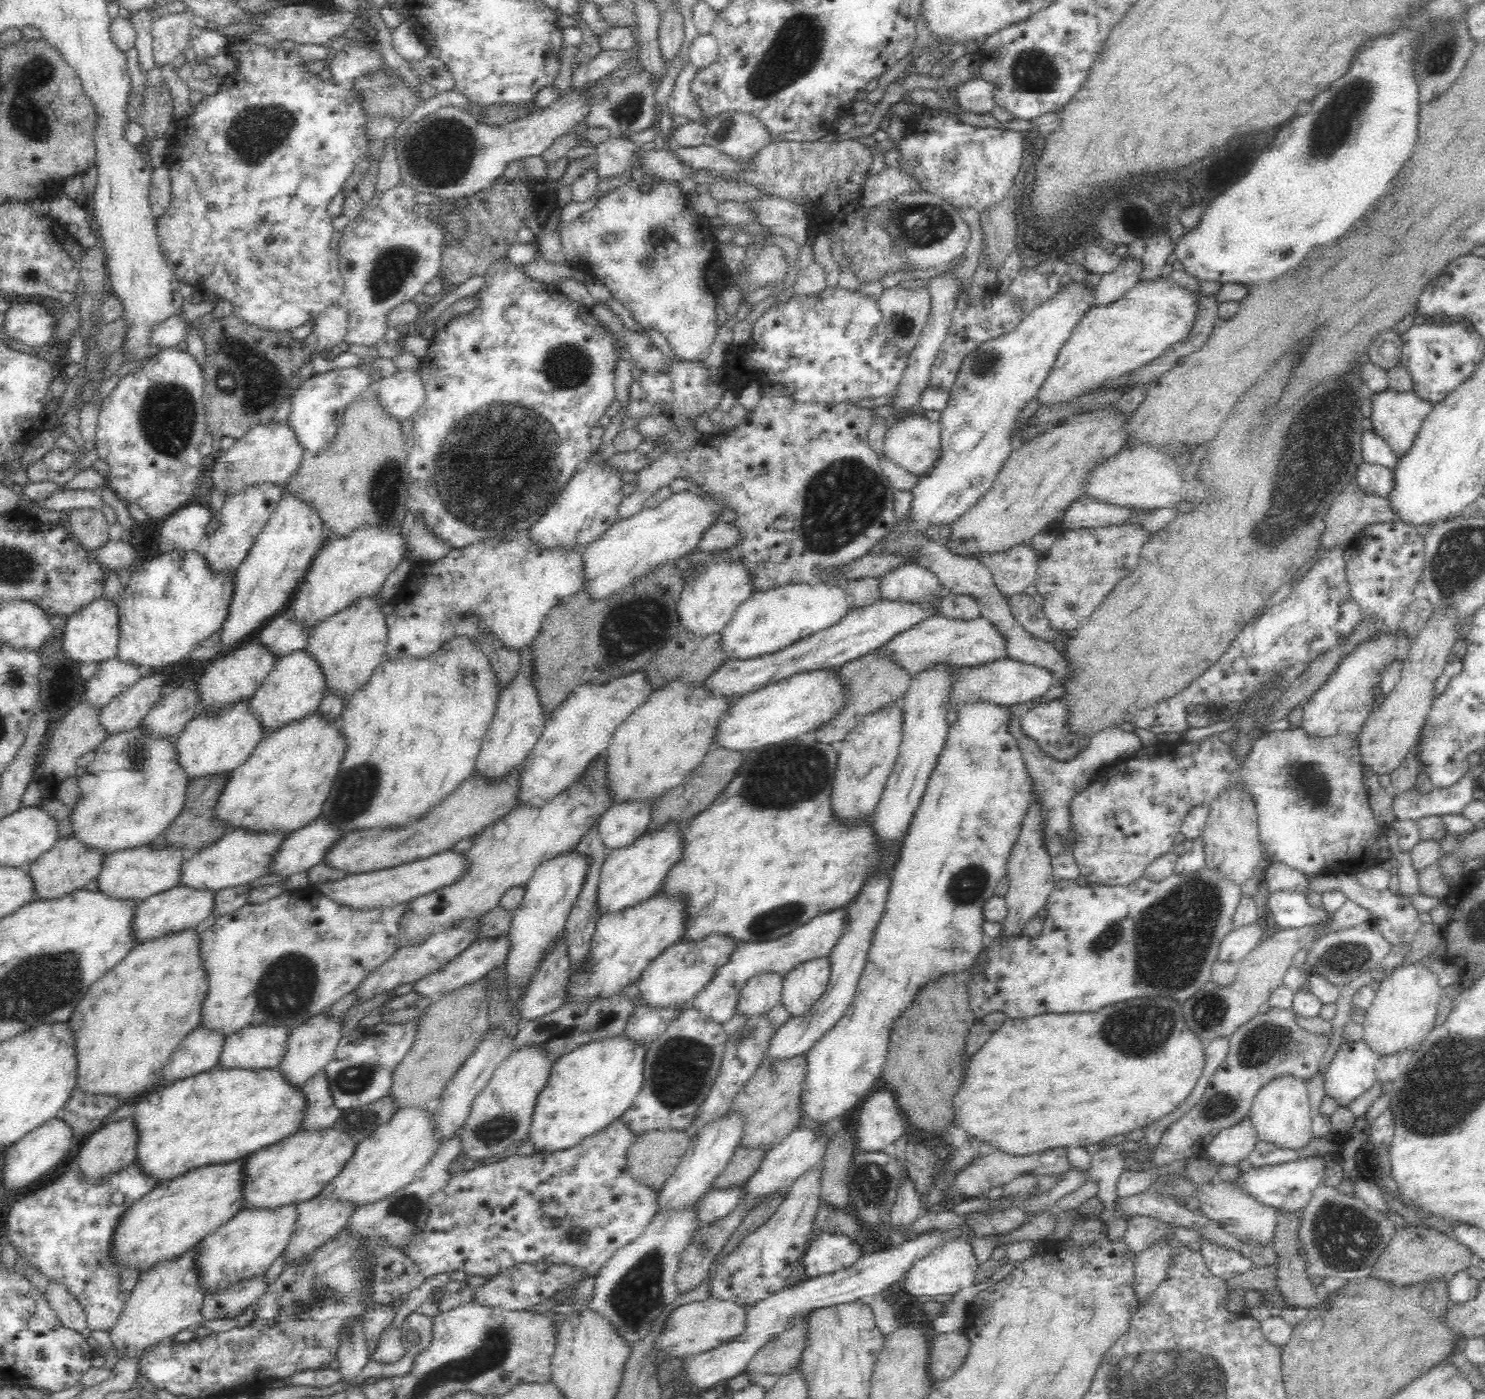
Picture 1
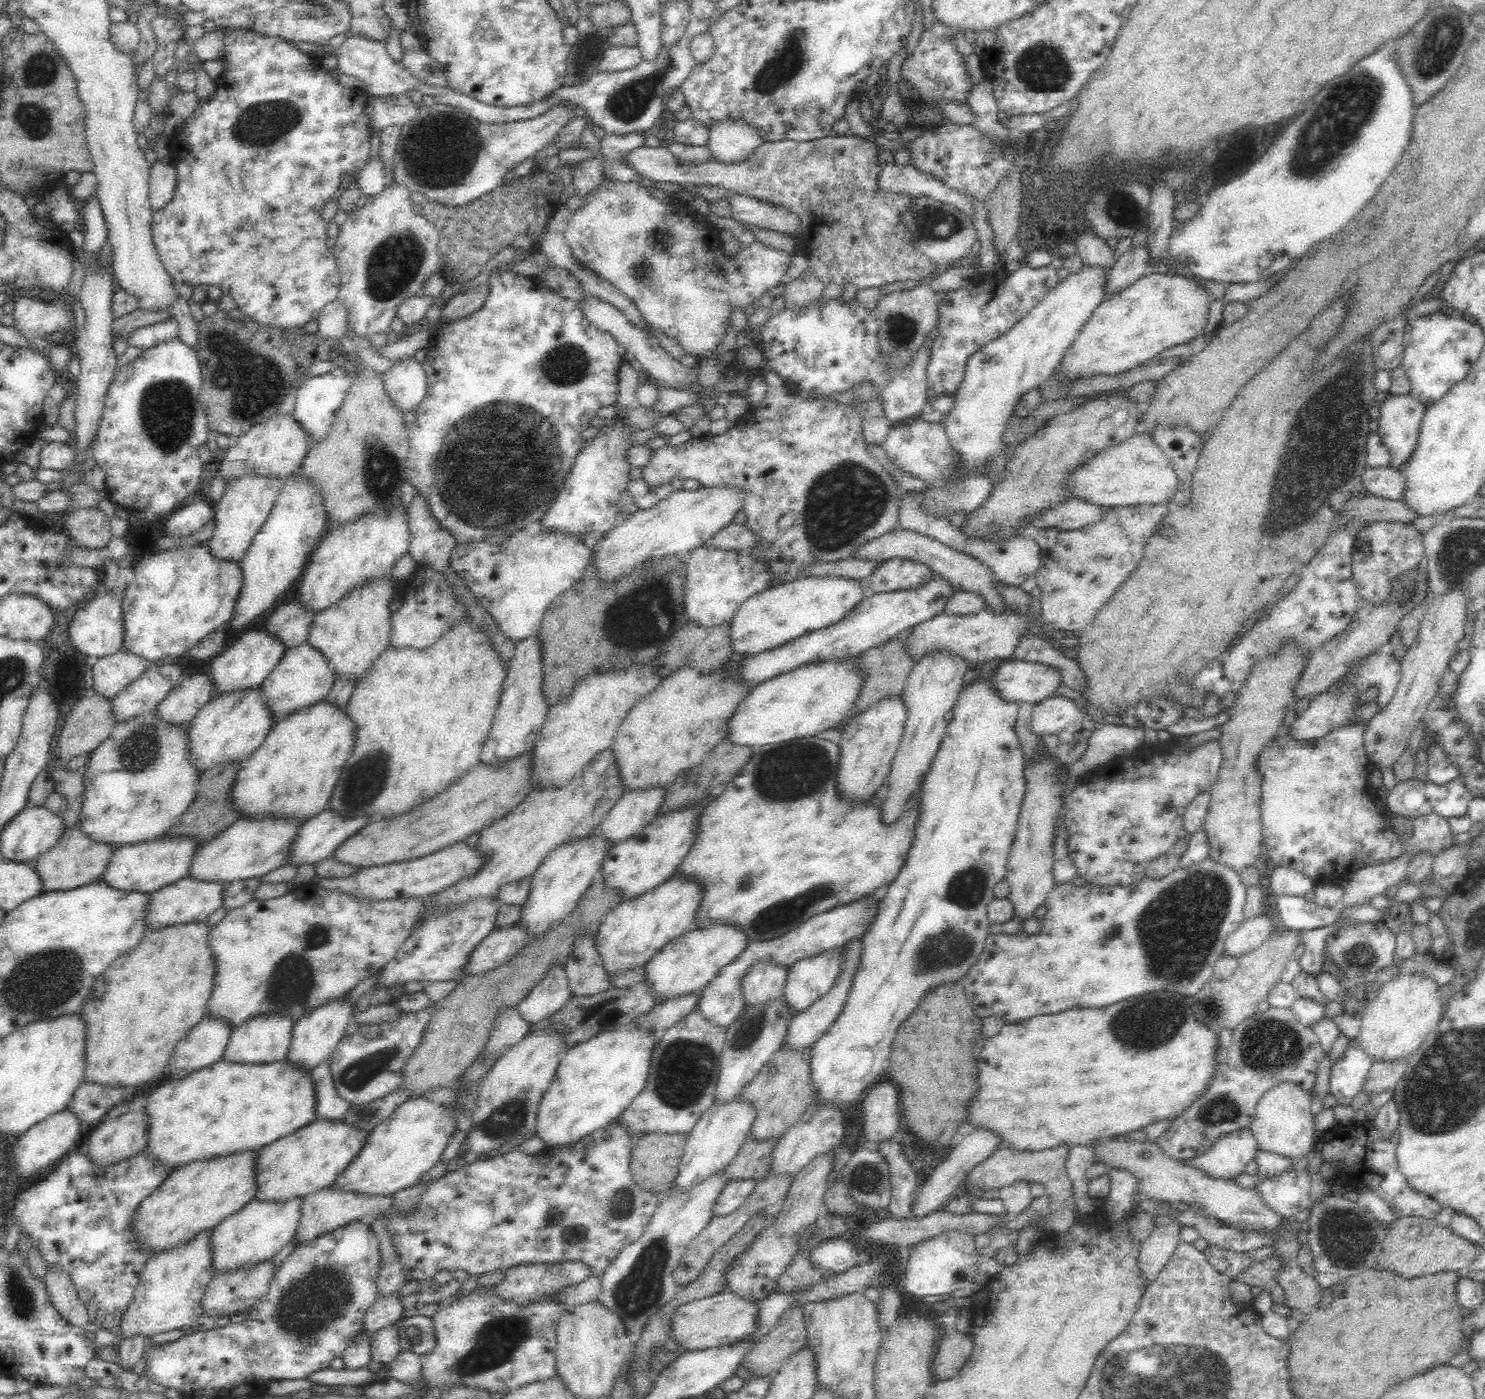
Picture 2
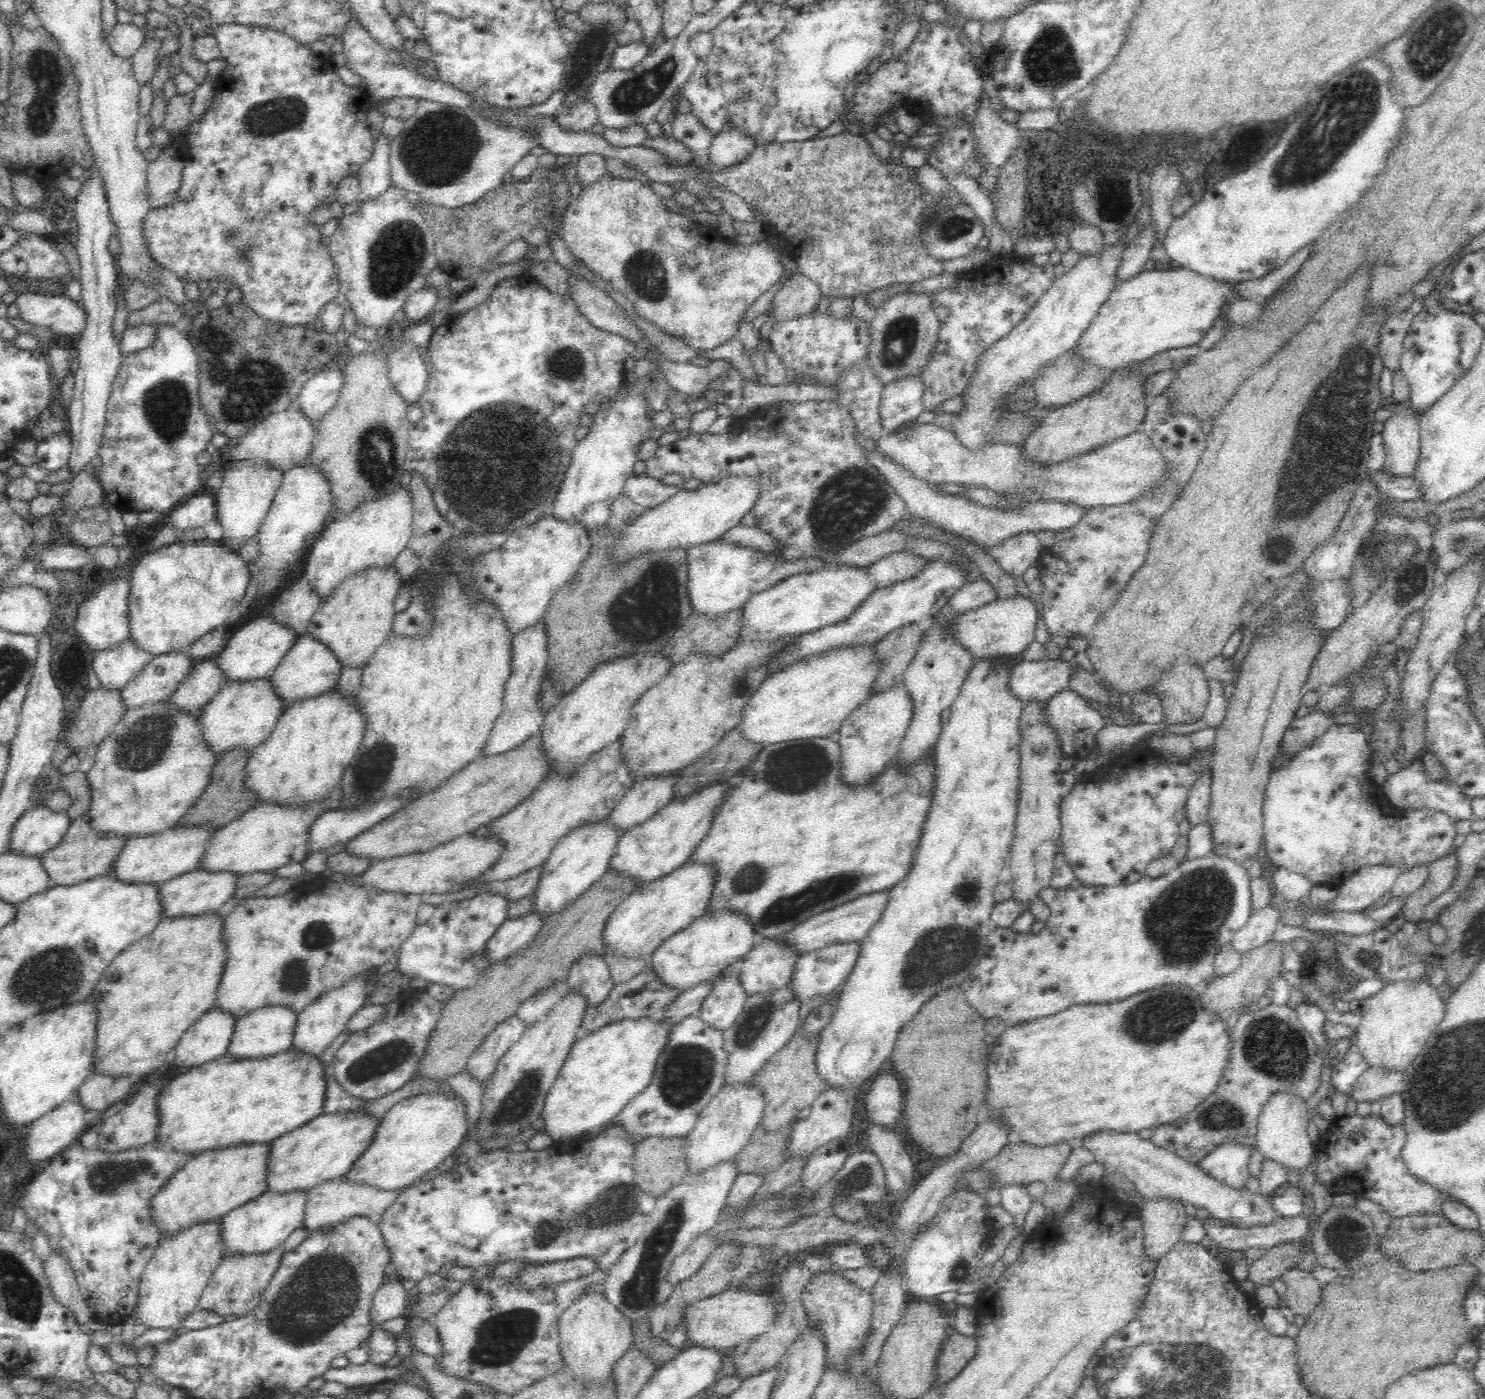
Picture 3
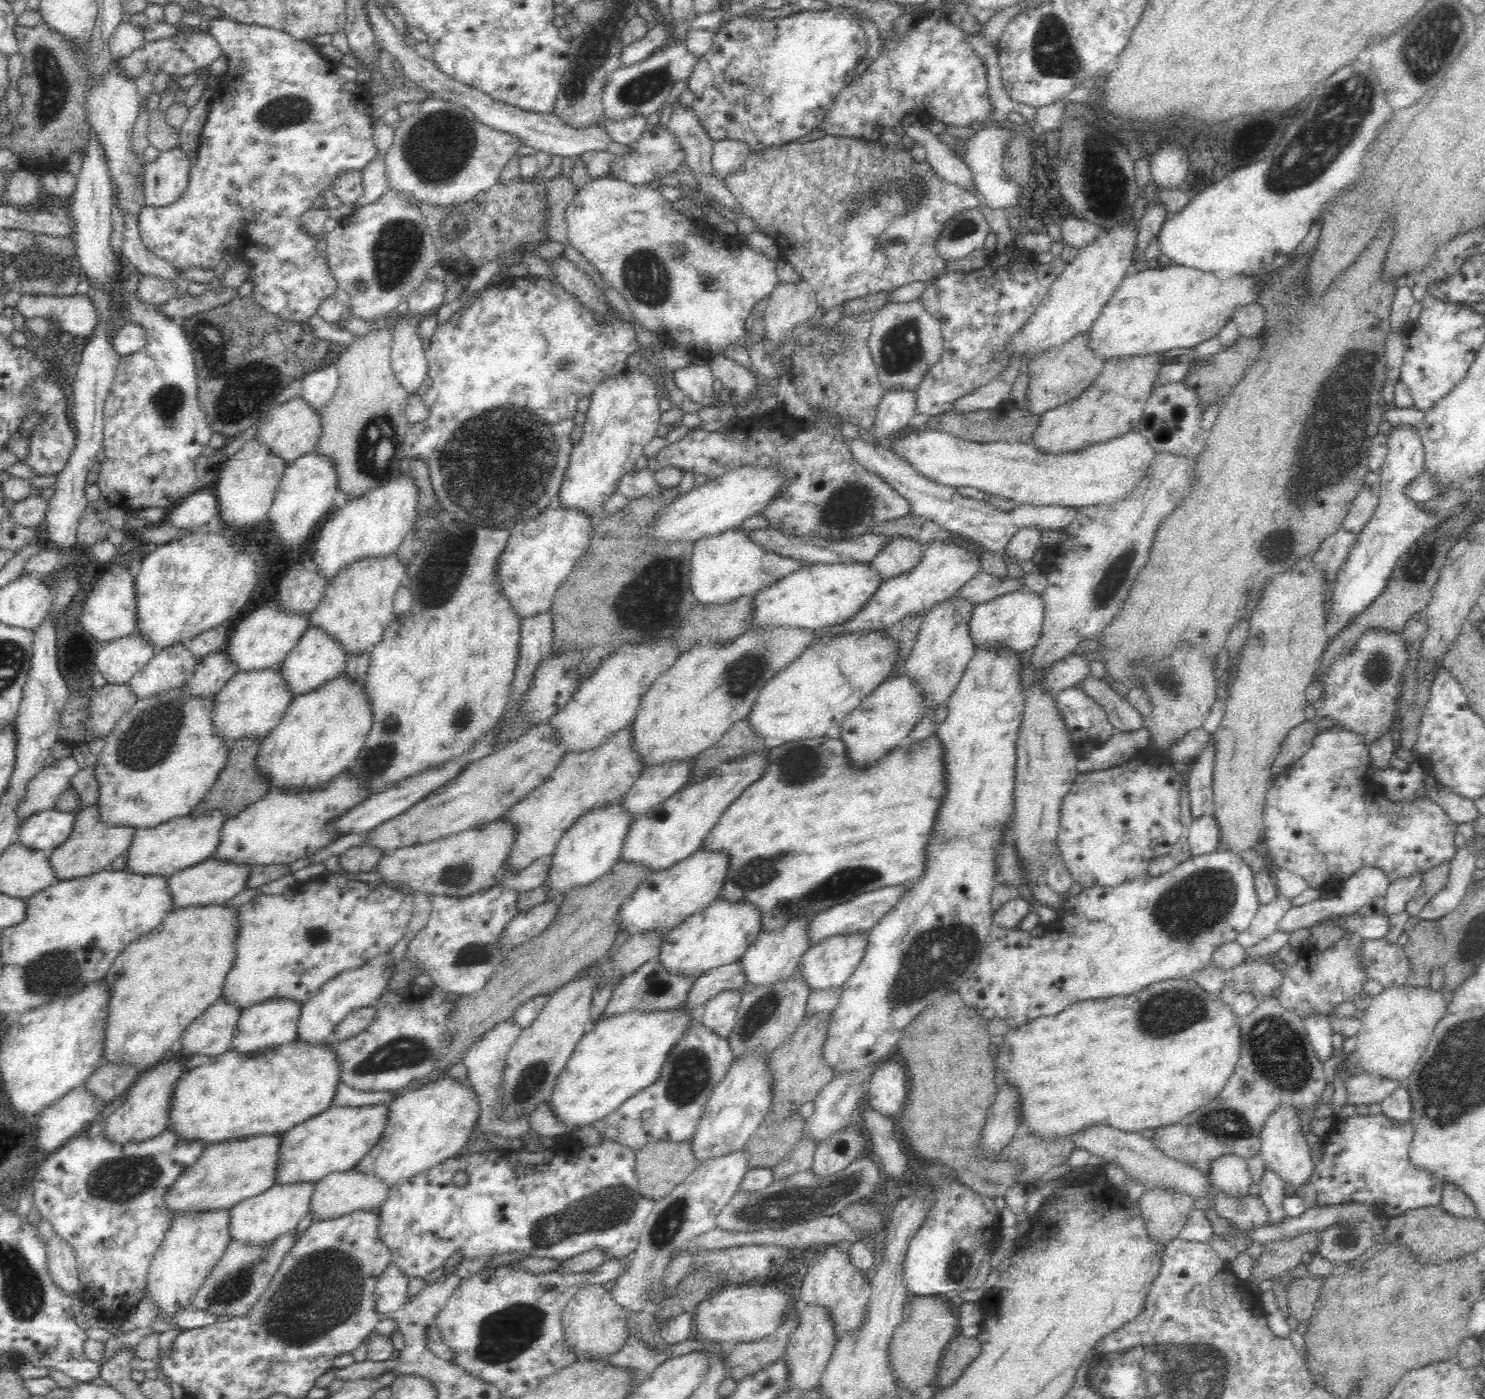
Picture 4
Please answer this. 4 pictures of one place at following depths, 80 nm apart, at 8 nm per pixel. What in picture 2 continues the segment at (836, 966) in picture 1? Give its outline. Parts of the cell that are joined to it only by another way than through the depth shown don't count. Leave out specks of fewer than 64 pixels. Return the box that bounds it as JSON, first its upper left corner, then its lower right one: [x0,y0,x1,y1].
[782,939,862,1047]

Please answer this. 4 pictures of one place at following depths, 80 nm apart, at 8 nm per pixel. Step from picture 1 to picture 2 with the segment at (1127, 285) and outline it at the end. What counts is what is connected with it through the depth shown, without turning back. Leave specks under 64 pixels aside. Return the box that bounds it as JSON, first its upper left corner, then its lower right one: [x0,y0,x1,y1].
[1106,241,1150,297]

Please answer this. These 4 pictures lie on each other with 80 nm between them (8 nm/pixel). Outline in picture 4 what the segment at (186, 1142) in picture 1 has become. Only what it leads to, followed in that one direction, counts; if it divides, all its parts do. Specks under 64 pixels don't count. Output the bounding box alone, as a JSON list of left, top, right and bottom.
[170,1040,342,1144]

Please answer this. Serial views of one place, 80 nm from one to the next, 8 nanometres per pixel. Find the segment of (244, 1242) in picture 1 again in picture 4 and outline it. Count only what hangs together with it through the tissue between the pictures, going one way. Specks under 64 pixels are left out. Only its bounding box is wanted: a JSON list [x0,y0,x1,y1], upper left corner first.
[229,1181,316,1243]

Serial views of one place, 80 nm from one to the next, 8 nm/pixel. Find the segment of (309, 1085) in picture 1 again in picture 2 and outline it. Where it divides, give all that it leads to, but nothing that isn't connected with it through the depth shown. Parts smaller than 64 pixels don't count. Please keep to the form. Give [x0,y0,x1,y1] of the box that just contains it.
[312,1055,352,1119]

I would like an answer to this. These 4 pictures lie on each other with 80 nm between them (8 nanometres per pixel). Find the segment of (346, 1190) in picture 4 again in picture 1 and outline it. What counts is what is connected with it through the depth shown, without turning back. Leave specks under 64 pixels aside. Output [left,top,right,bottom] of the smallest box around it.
[283,1195,360,1264]

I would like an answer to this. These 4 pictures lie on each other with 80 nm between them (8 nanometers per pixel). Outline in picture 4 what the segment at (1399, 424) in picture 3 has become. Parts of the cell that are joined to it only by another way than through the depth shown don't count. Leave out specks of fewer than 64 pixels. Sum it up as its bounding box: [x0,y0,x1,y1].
[1325,425,1445,642]

